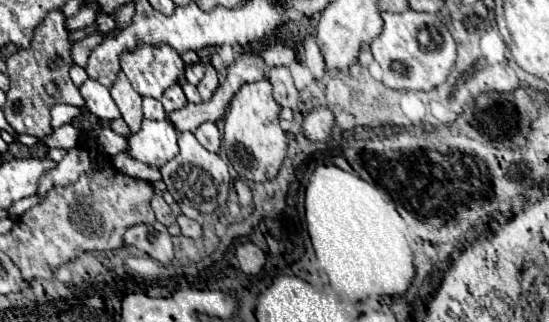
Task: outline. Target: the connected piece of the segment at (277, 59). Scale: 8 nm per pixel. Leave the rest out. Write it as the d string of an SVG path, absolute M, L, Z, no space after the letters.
M270 44L268 48L264 48L260 52L260 56L266 60L268 68L274 68L274 66L286 66L288 68L292 62L296 62L296 50L282 46L282 44Z

